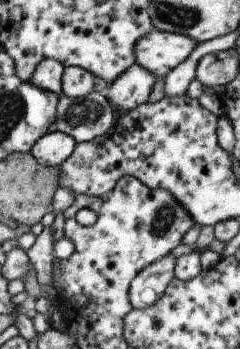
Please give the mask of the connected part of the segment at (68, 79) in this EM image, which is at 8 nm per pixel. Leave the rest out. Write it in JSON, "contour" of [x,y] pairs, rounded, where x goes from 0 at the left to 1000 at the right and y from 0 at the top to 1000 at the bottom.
{"contour":[[[267,192],[254,215],[254,272],[321,284],[383,264],[425,264],[438,249],[433,229],[383,218],[342,195]]]}

